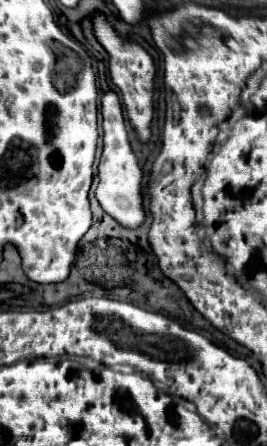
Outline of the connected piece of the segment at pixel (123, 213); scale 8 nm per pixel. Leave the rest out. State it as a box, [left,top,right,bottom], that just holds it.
[95,92,143,228]

